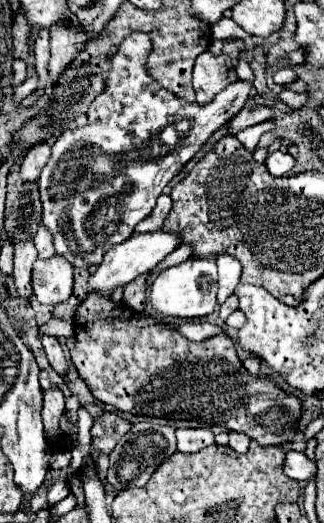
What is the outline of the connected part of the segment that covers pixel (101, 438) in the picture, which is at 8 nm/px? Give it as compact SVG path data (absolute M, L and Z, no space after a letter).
M103 411L91 425L91 459L97 461L99 455L109 453L117 439L131 429L131 423L117 413Z

